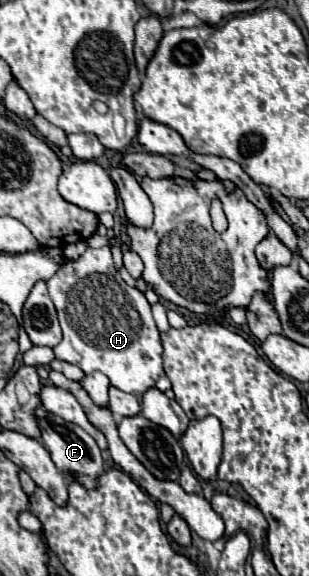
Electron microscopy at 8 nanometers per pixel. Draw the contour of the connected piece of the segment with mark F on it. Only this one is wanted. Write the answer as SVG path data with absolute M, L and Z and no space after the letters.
M38 408L36 416L38 416L40 430L42 430L42 442L48 446L52 460L58 466L58 470L68 480L74 480L74 482L82 484L84 488L98 488L98 480L100 480L102 472L106 472L106 466L104 466L102 452L100 452L98 444L94 442L94 438L88 436L82 428L64 422L62 418L46 412L44 408Z

